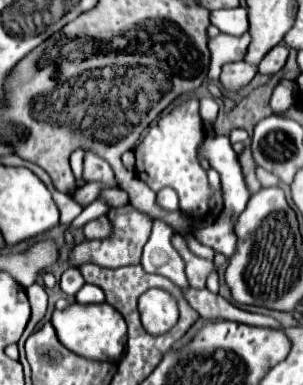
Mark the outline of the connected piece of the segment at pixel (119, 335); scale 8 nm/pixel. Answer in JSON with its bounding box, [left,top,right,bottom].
[50,302,126,362]

